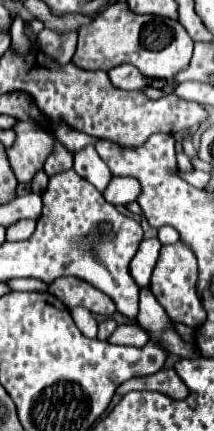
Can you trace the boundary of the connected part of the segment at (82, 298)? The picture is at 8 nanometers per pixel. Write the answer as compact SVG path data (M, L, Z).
M78 277L56 279L54 283L48 285L48 293L56 295L68 309L82 305L82 307L90 309L92 313L104 315L104 317L110 317L116 311L114 301L106 293L102 293L100 289L96 289L94 285L90 285Z

